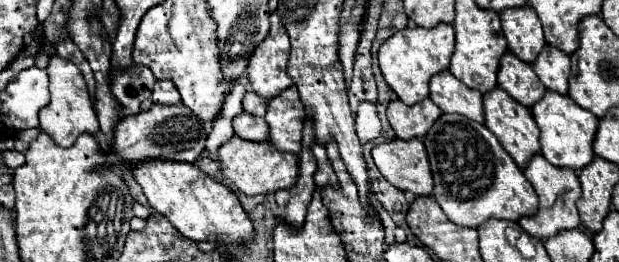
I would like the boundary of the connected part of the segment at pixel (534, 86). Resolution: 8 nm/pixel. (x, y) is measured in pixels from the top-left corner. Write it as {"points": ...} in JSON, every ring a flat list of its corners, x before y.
{"points":[[505,53,499,65,497,75,499,87,509,93,515,101,519,101,523,107,533,107,543,95,545,87,539,83,539,77,535,75,533,67,529,63,523,63,513,53]]}

